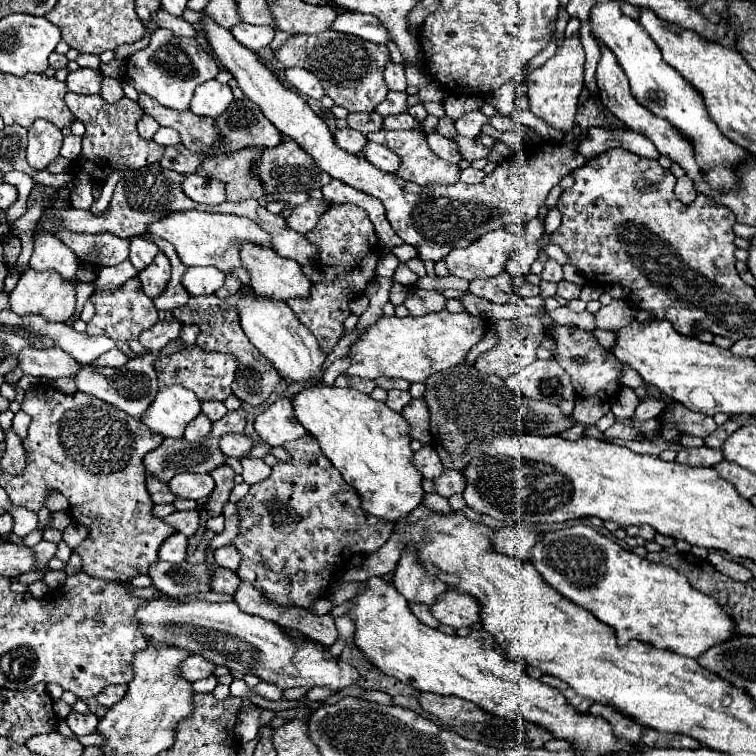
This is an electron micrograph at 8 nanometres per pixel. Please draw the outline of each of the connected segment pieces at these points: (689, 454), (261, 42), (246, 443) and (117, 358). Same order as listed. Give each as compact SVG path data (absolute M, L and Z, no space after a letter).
M703 446L703 448L681 448L677 452L675 460L681 464L687 464L691 468L697 468L697 466L711 468L715 462L723 460L723 454L719 450L711 450L707 446Z
M245 22L235 24L235 28L231 28L231 32L239 44L243 44L245 48L249 48L253 52L267 46L275 34L275 30L271 26L253 26L253 24L245 24Z
M223 434L219 440L221 452L225 456L233 456L233 458L245 456L251 450L251 446L253 446L253 442L245 434Z
M111 348L109 352L105 352L103 356L99 356L95 360L95 366L113 366L113 368L117 368L117 366L127 364L127 360L131 360L131 358L125 356L119 348Z

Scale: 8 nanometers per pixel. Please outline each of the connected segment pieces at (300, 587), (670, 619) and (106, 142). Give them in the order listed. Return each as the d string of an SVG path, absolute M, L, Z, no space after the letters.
M305 434L305 436L299 438L299 440L291 440L291 442L283 444L283 448L291 454L291 460L289 460L289 462L281 462L281 460L279 460L279 462L273 466L271 476L265 478L265 480L261 480L261 482L257 482L257 484L253 484L253 486L249 488L247 496L237 502L239 536L235 536L235 540L233 540L231 544L241 552L241 566L239 566L239 570L237 570L237 576L239 576L241 580L253 584L253 586L255 586L259 592L263 592L263 596L269 598L271 602L309 608L315 598L327 596L331 584L337 580L337 574L349 564L349 558L351 558L351 556L355 556L355 554L371 554L371 552L379 550L379 548L389 540L389 536L391 536L391 532L393 532L393 522L387 522L387 520L383 520L383 518L371 516L371 514L367 514L367 512L361 508L361 500L359 500L357 490L355 490L353 486L349 486L349 484L343 480L343 476L339 474L339 470L323 456L323 452L321 452L317 440L315 440L311 434Z
M579 524L543 534L531 552L531 564L559 594L615 628L619 642L635 638L697 658L713 644L735 636L733 620L715 600L691 588L685 576L621 548L591 526Z
M65 94L65 104L73 112L75 118L79 118L87 134L83 136L83 150L79 160L73 164L77 170L87 170L91 178L99 184L107 180L107 176L115 170L133 170L133 168L143 168L147 164L157 162L163 156L163 146L159 146L153 140L143 140L137 132L137 122L143 116L143 110L139 108L137 102L129 98L121 98L115 104L107 104L101 96L87 96L87 94Z

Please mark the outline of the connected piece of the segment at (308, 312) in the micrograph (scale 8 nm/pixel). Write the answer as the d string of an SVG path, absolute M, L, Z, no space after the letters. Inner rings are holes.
M341 204L341 206L329 206L327 212L319 218L319 224L315 224L315 228L311 232L305 234L307 240L311 244L315 244L319 248L319 256L317 256L317 266L321 270L321 282L313 284L311 286L311 292L307 296L307 300L289 300L287 304L293 308L295 316L313 332L313 336L319 340L319 348L325 352L325 354L331 354L333 346L341 340L341 336L345 334L345 328L343 328L343 322L345 318L351 314L349 310L349 302L357 296L357 294L363 294L369 286L369 282L375 278L377 274L377 262L381 258L379 254L379 244L377 244L377 236L375 236L375 228L373 224L369 222L367 214L363 212L363 208L359 206L351 206L351 204Z

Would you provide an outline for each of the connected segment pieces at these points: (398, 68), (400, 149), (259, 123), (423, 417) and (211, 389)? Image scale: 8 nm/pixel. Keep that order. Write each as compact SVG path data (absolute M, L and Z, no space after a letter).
M387 62L385 70L385 82L389 86L389 90L405 90L405 64L395 64L395 62Z
M379 130L375 134L369 134L367 140L391 148L401 158L399 172L395 174L397 178L403 178L407 182L415 182L415 184L421 184L421 186L429 186L429 184L453 184L453 182L459 180L459 166L453 166L453 164L441 160L439 156L435 156L429 150L423 132L415 132L415 130L407 130L407 132L387 132L387 130Z
M233 100L227 112L215 118L215 128L219 128L227 152L247 146L277 146L281 142L281 132L251 100Z
M411 400L411 404L407 404L401 412L401 416L407 420L409 424L409 436L421 440L423 444L431 442L431 434L429 434L429 410L425 400Z
M189 346L177 354L171 356L159 356L155 360L155 372L159 378L159 390L171 386L171 384L181 384L195 392L199 400L219 400L223 402L227 396L231 396L231 384L235 382L235 372L237 372L237 360L231 354L221 354L221 352L207 352L199 346Z

